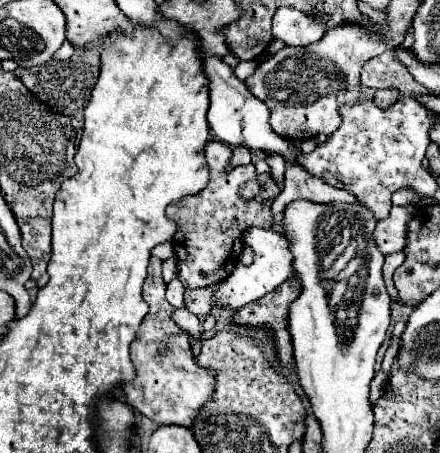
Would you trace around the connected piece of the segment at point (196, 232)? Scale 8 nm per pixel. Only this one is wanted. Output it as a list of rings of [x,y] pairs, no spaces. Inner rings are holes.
[[[210,141],[204,149],[206,153],[206,161],[210,167],[210,181],[206,185],[206,189],[202,189],[196,195],[184,197],[178,203],[172,203],[166,213],[168,217],[178,221],[178,231],[174,235],[174,251],[176,251],[176,259],[178,259],[178,277],[182,279],[186,289],[198,289],[198,287],[206,287],[212,283],[218,283],[222,279],[226,279],[234,265],[238,263],[240,255],[242,255],[242,235],[244,231],[248,231],[250,227],[270,227],[274,223],[270,209],[264,209],[260,203],[264,199],[264,193],[268,197],[276,197],[278,195],[278,187],[274,185],[270,175],[258,175],[254,171],[254,165],[240,165],[234,167],[230,171],[230,175],[226,175],[226,167],[230,163],[230,155],[232,149],[226,143],[220,141]],[[246,181],[262,181],[264,189],[262,193],[258,193],[258,197],[254,197],[254,201],[242,201],[242,197],[238,197],[238,189],[242,185],[246,185]]]

